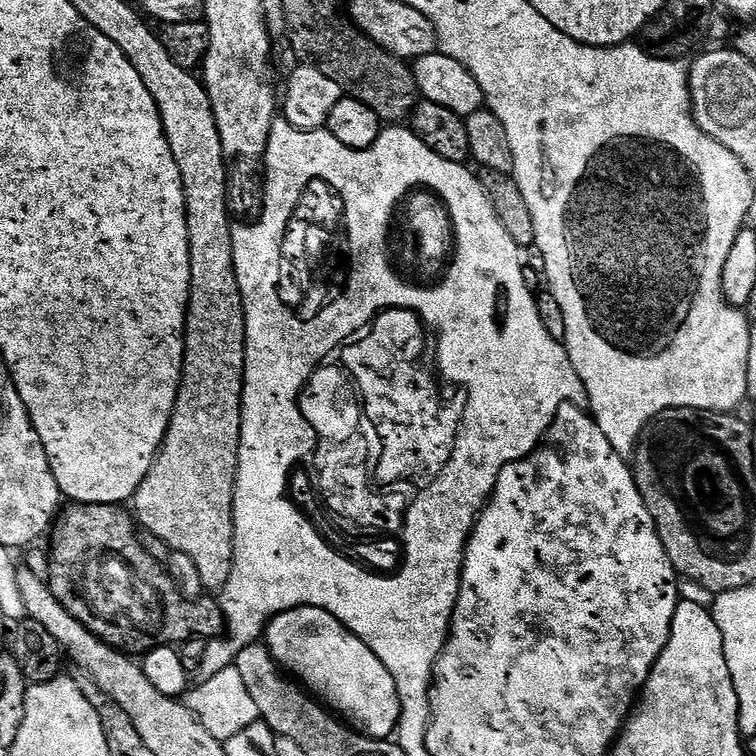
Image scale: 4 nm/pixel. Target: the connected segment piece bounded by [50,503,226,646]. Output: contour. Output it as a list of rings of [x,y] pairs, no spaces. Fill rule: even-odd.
[[[73,503],[68,507],[65,507],[59,513],[54,531],[50,536],[50,541],[52,540],[50,548],[57,557],[71,562],[78,562],[83,556],[90,555],[91,552],[106,552],[106,554],[111,555],[123,554],[127,556],[127,560],[132,560],[134,566],[137,567],[137,572],[142,573],[149,586],[159,590],[165,605],[172,606],[172,604],[177,603],[176,624],[174,620],[174,626],[169,627],[167,634],[169,645],[179,646],[193,638],[220,638],[225,635],[226,625],[224,615],[220,609],[219,599],[183,599],[180,591],[176,589],[176,583],[170,578],[167,567],[161,561],[159,564],[150,553],[144,550],[144,544],[140,541],[141,533],[138,531],[137,521],[127,507],[119,504],[77,503]]]

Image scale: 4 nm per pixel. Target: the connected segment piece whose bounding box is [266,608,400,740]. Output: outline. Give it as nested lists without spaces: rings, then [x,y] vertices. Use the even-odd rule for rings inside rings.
[[[291,608],[278,614],[268,623],[266,629],[266,647],[276,659],[285,673],[299,680],[305,689],[317,701],[323,702],[337,717],[343,718],[361,736],[373,736],[376,740],[387,740],[395,733],[400,722],[400,699],[394,686],[394,678],[390,678],[390,670],[378,662],[378,654],[366,646],[334,614],[326,614],[326,610],[317,608]]]

